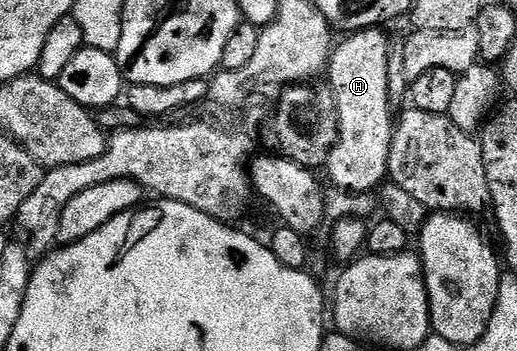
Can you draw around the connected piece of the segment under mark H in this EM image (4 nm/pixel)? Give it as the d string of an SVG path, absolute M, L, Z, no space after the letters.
M370 28L368 30L359 30L350 33L348 36L336 43L333 47L333 53L329 55L329 65L327 67L327 85L333 89L333 95L335 96L335 104L337 105L337 143L331 148L329 153L329 159L325 161L324 169L329 170L329 178L334 182L336 189L341 192L348 192L350 194L369 194L373 192L373 189L380 184L381 181L386 181L389 172L389 157L391 156L391 140L393 139L393 131L395 129L395 110L391 105L391 99L389 96L389 51L391 49L391 43L389 38L384 34L384 29Z

